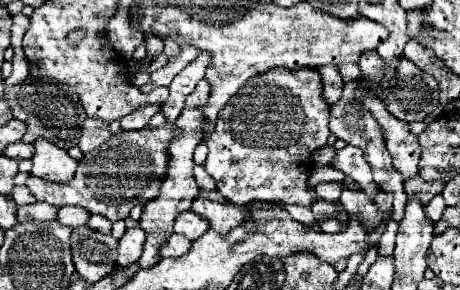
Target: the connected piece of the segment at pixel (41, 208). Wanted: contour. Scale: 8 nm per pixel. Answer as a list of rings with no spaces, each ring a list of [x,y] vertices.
[[[36,202],[27,207],[17,207],[17,219],[21,223],[25,221],[55,221],[57,219],[57,207],[47,202]]]

